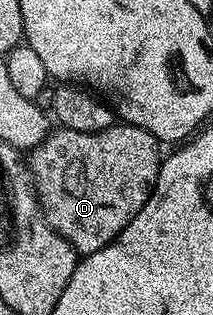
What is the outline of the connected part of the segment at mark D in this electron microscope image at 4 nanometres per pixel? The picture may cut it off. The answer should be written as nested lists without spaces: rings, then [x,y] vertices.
[[[122,122],[110,124],[105,130],[101,130],[100,132],[82,132],[81,130],[69,130],[68,128],[59,126],[48,132],[47,137],[36,148],[30,149],[26,161],[35,186],[35,195],[39,198],[39,203],[45,213],[47,225],[57,234],[61,234],[67,239],[75,247],[75,251],[80,257],[84,257],[93,254],[97,250],[101,250],[109,242],[113,242],[113,238],[117,238],[117,234],[121,234],[121,230],[125,230],[125,226],[129,226],[129,222],[133,222],[133,218],[137,218],[141,206],[145,206],[145,202],[149,202],[151,191],[157,182],[157,174],[159,173],[161,145],[158,140],[153,138],[153,134],[149,134],[132,124]]]

